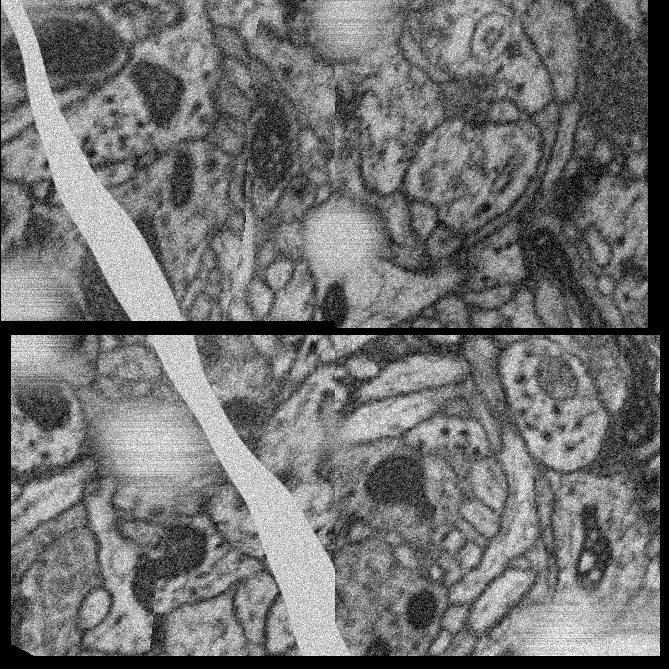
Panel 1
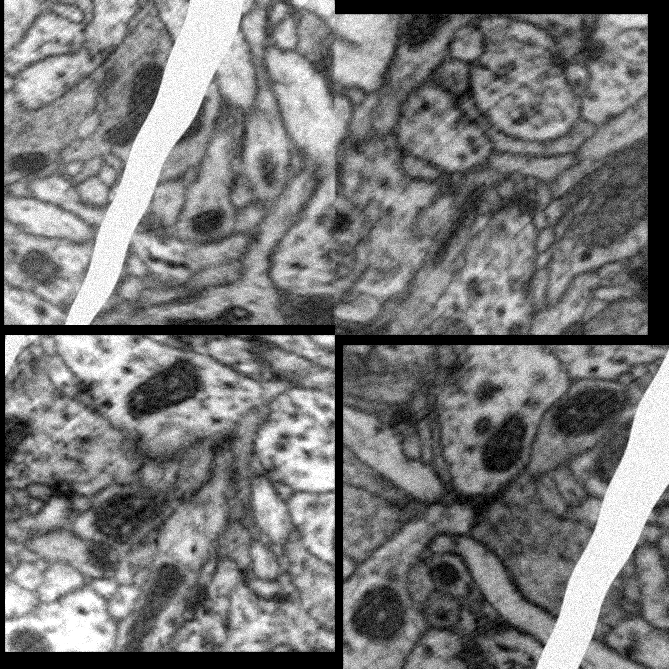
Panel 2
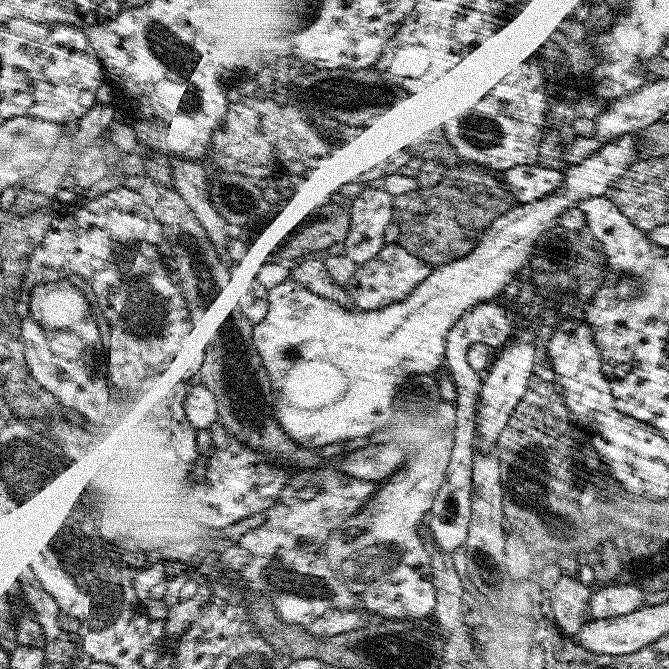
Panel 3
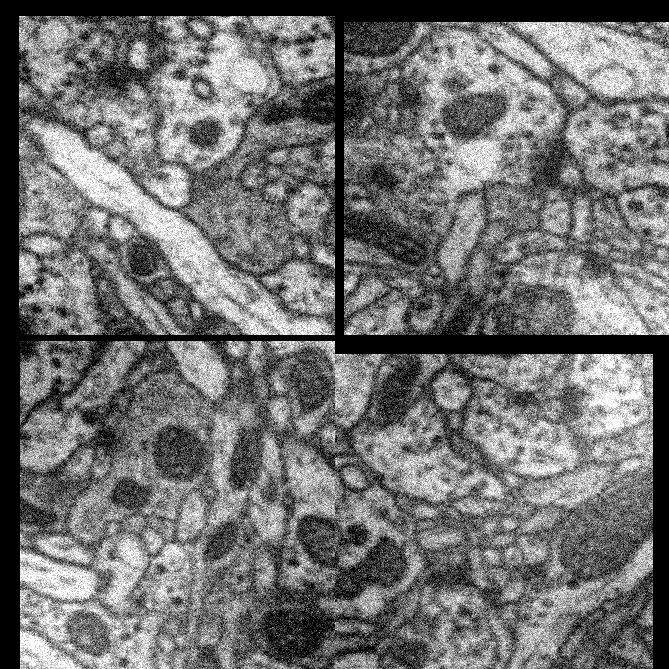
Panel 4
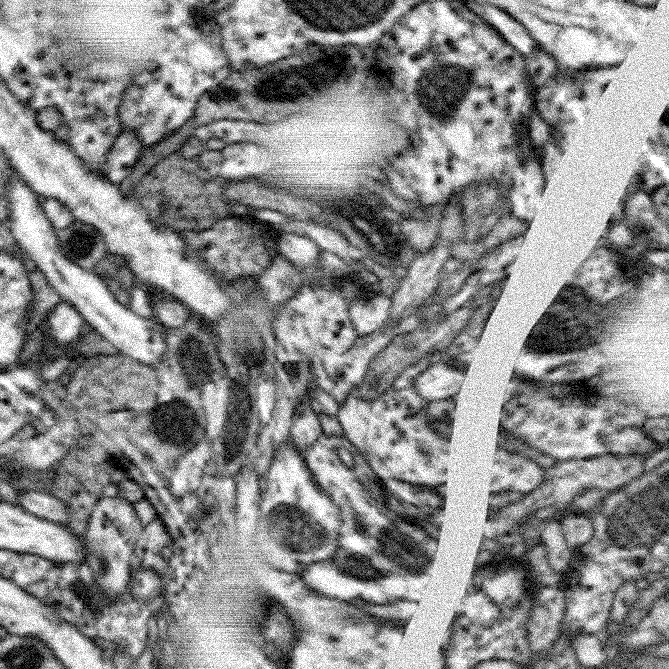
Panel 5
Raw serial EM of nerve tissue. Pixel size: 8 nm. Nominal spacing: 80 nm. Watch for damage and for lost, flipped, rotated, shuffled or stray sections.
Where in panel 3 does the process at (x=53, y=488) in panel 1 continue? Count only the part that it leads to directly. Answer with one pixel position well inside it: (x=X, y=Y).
(x=638, y=110)

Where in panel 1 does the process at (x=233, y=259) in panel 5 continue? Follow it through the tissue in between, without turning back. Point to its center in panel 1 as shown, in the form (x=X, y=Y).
(x=291, y=308)

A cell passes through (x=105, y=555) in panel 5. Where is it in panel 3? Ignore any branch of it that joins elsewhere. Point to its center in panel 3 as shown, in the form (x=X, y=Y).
(x=568, y=601)

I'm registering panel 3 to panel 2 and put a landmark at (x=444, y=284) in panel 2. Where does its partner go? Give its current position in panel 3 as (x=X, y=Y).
(x=249, y=615)

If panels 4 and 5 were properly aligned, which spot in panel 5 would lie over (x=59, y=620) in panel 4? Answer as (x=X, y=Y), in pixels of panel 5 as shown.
(x=63, y=585)

